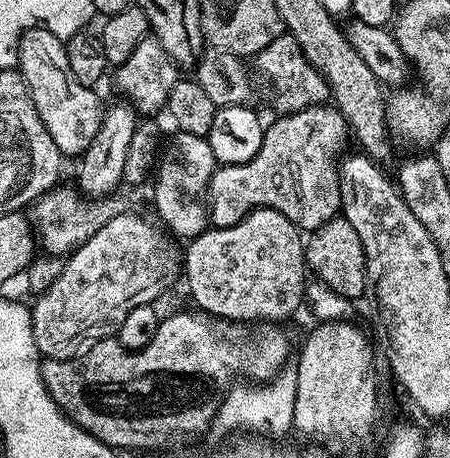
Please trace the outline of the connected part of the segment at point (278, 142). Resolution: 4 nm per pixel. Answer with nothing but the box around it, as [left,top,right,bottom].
[210,104,350,231]

